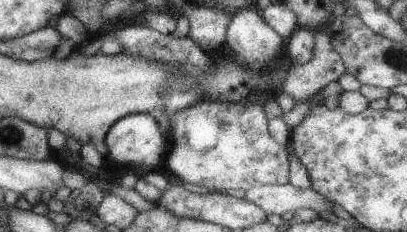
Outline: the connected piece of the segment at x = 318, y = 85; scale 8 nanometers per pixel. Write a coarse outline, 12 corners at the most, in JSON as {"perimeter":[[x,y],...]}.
{"perimeter":[[325,27],[313,58],[291,66],[278,91],[307,100],[346,72]]}

